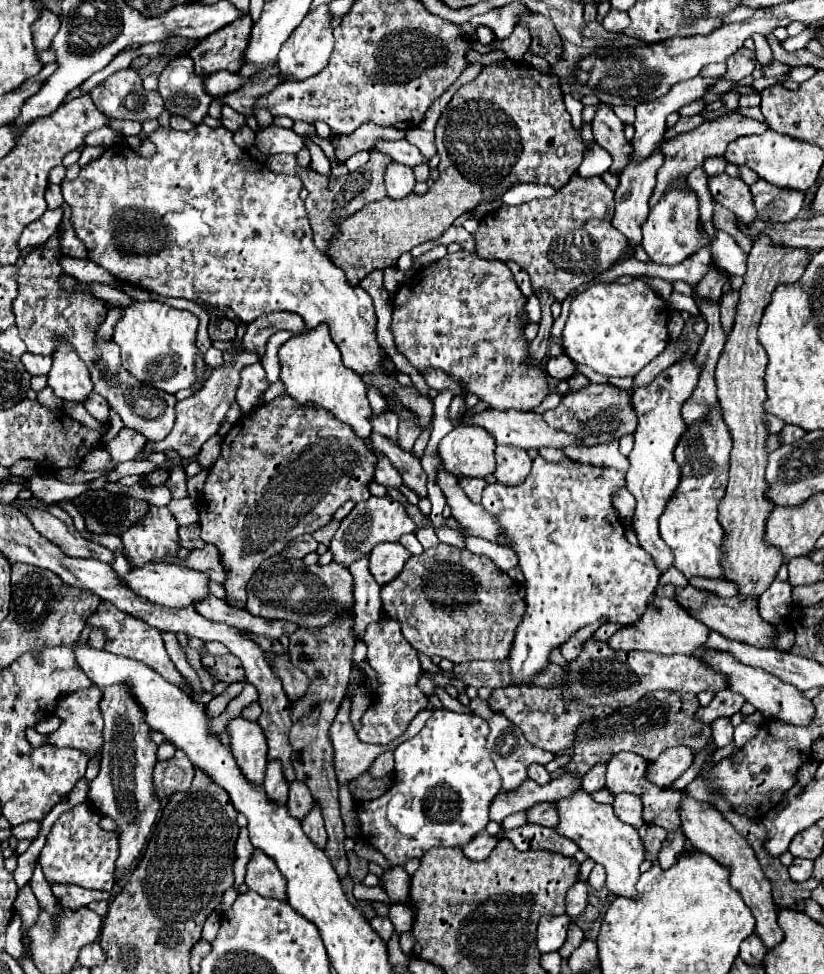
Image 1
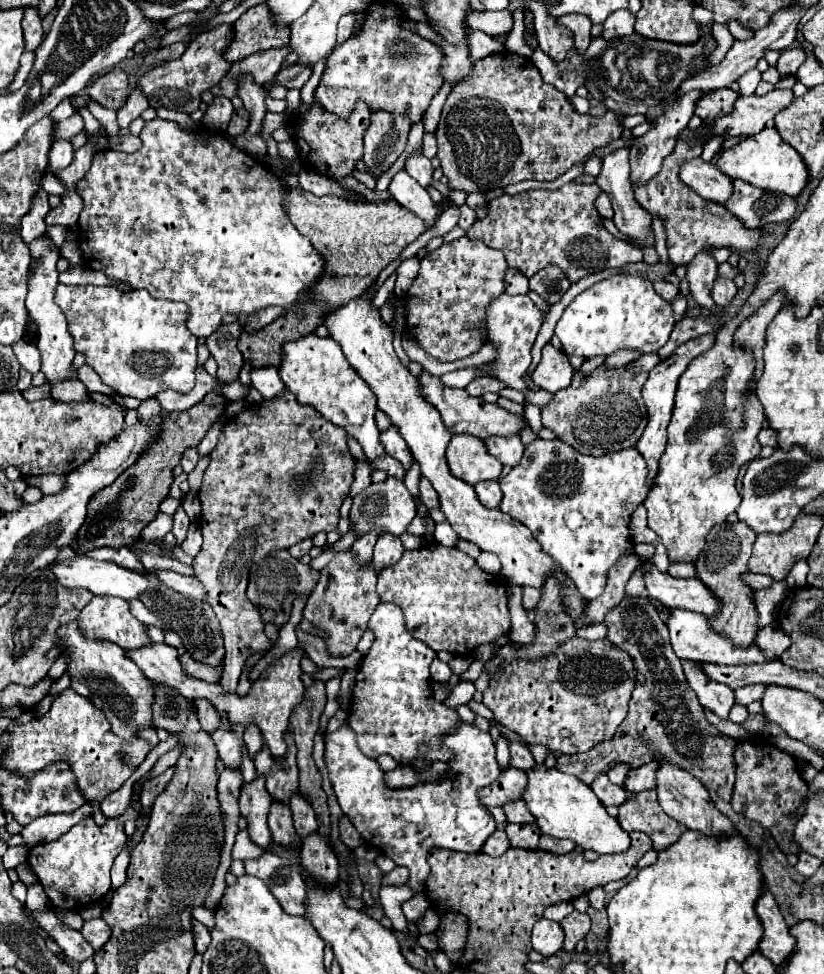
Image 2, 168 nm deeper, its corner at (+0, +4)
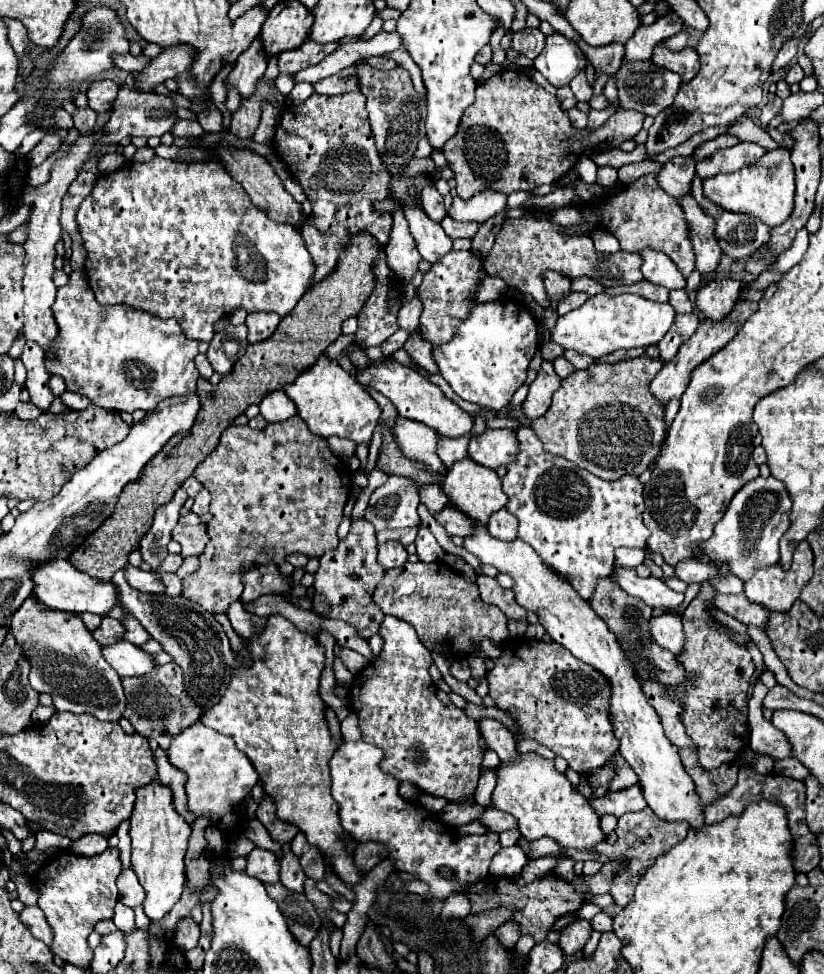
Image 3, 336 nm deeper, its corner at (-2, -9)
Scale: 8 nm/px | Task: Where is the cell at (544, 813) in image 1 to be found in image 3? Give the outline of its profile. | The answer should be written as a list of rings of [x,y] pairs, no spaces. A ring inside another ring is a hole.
[[[493,806],[487,808],[487,810],[481,814],[479,822],[481,822],[487,830],[491,830],[491,832],[505,832],[505,830],[517,828],[517,820],[515,820],[513,816],[503,814],[501,810],[497,810],[497,808],[493,808]]]

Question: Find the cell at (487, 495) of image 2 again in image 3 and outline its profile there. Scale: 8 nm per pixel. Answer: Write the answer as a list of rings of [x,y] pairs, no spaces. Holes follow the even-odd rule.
[[[499,510],[497,514],[493,514],[493,518],[489,520],[489,534],[493,538],[499,540],[515,540],[517,538],[517,518],[513,518],[513,514],[509,514],[507,510]]]

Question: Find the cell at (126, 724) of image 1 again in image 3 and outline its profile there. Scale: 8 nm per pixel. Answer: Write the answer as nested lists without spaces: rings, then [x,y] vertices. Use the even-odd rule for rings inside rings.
[[[29,596],[11,618],[11,634],[31,664],[31,688],[49,694],[57,712],[89,712],[99,720],[119,722],[125,712],[121,678],[101,658],[101,644],[91,636],[79,614],[45,608],[35,596]]]

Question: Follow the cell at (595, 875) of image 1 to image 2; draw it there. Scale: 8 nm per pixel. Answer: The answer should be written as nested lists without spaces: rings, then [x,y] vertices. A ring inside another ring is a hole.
[[[593,887],[593,889],[587,893],[587,897],[589,897],[589,901],[591,901],[591,905],[593,905],[595,909],[605,907],[605,889],[603,889],[603,887]]]

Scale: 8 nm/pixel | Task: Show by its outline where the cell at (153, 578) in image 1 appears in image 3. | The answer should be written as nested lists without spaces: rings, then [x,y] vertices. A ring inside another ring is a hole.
[[[63,558],[37,564],[31,574],[31,580],[33,580],[33,594],[49,608],[69,610],[69,612],[91,612],[91,614],[103,616],[117,604],[113,584],[93,582],[93,578],[89,578],[87,574],[81,574]]]

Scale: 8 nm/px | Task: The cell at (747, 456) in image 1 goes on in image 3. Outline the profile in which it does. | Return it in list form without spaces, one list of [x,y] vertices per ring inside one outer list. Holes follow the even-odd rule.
[[[701,586],[699,596],[683,612],[685,646],[675,660],[685,668],[687,682],[679,686],[667,686],[667,696],[683,706],[681,722],[687,736],[697,746],[699,764],[705,770],[737,762],[749,748],[749,726],[747,726],[747,692],[755,664],[747,648],[729,642],[729,636],[717,628],[719,622],[705,610],[705,602],[713,602],[717,592],[711,586]]]

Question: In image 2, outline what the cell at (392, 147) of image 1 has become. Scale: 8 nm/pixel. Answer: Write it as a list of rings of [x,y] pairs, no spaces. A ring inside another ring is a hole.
[[[415,153],[415,155],[409,155],[405,159],[405,171],[419,181],[419,185],[427,187],[431,185],[431,175],[433,175],[433,165],[431,161],[423,155],[423,153]]]

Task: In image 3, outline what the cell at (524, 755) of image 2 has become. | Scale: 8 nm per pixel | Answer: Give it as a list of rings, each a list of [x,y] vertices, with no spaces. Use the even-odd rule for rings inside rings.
[[[481,718],[481,720],[477,720],[477,724],[479,724],[481,736],[485,738],[489,750],[497,752],[497,756],[501,760],[517,758],[515,738],[509,734],[509,730],[501,722],[497,722],[493,718]]]

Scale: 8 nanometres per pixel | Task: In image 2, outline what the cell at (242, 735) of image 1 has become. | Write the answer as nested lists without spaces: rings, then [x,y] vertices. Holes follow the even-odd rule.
[[[257,775],[253,781],[245,783],[241,787],[241,797],[239,797],[239,809],[241,815],[247,819],[247,831],[251,839],[259,847],[267,847],[271,841],[271,831],[267,829],[267,813],[271,805],[271,795],[267,793],[265,785],[265,775]]]

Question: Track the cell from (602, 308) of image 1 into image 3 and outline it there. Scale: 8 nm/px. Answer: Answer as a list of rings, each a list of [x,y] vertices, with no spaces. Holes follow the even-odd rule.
[[[597,294],[591,296],[577,310],[559,316],[555,328],[551,330],[551,340],[563,346],[565,350],[577,350],[597,360],[619,348],[627,350],[657,344],[673,324],[673,318],[675,310],[671,308],[671,304],[651,302],[637,294],[619,294],[619,296]]]

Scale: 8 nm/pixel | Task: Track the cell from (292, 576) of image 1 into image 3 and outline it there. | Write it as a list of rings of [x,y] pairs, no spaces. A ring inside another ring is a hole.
[[[259,564],[259,566],[249,566],[243,574],[243,594],[241,598],[245,602],[253,602],[259,596],[265,594],[283,594],[291,586],[287,584],[285,576],[273,566],[273,564]]]

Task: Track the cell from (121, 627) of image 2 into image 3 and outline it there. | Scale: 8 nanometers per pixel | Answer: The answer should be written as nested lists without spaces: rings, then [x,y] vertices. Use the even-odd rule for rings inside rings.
[[[103,618],[101,626],[93,632],[93,638],[101,644],[101,646],[109,646],[113,642],[119,642],[123,638],[123,626],[119,620],[113,618]]]

